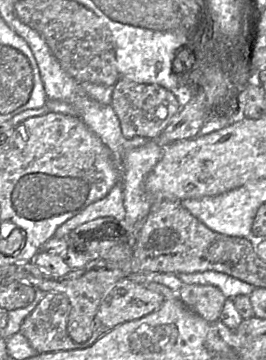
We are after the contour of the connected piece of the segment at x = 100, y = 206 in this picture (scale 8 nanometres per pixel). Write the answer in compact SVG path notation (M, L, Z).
M119 182L105 197L89 204L67 222L58 226L53 237L62 239L77 226L100 217L113 217L116 221L122 221L126 214L122 192L122 184Z

